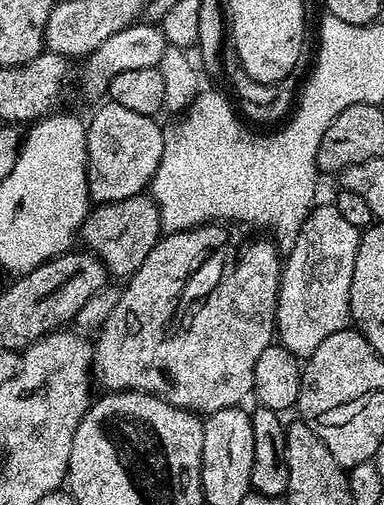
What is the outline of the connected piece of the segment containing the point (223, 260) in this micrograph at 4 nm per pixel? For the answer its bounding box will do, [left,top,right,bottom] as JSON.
[92,237,282,417]

